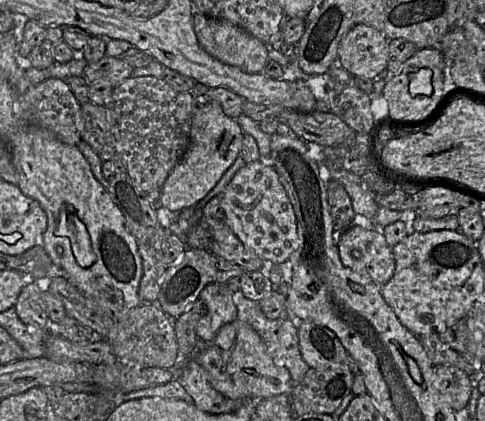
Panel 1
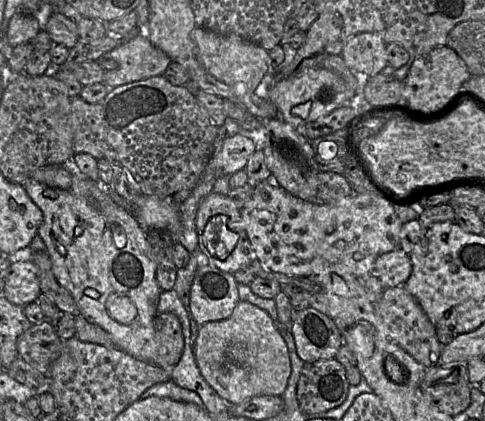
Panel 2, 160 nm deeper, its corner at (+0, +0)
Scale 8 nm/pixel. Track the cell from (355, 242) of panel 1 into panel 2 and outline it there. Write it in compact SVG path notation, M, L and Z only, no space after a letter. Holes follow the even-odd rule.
M401 249L381 254L377 257L371 271L387 289L396 286L405 286L412 273L412 264L409 255Z

